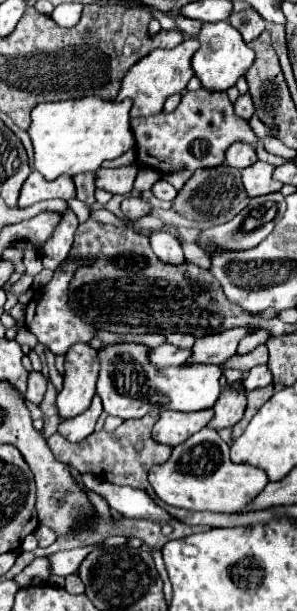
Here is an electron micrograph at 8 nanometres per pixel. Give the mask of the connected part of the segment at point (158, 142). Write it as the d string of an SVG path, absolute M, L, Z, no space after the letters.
M187 91L181 97L181 103L171 113L159 113L149 117L131 119L131 131L135 133L135 149L137 159L127 167L117 169L99 169L95 185L109 193L131 193L133 181L141 167L151 167L159 173L175 173L175 171L195 171L203 167L217 167L225 159L225 151L235 141L247 141L249 145L257 143L257 137L247 121L235 115L233 105L227 93L211 93L211 91Z

